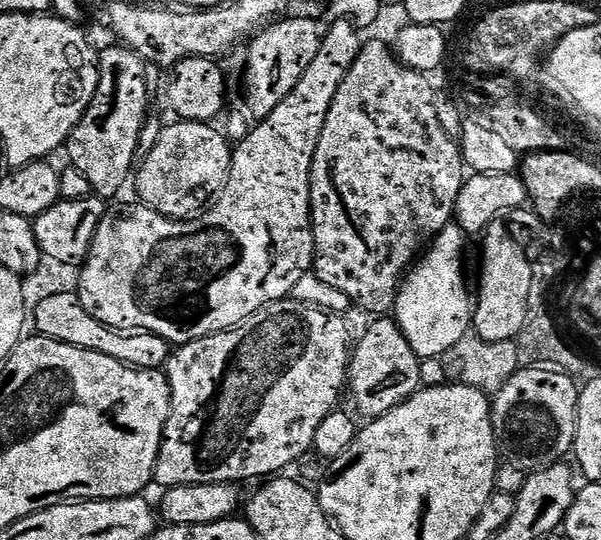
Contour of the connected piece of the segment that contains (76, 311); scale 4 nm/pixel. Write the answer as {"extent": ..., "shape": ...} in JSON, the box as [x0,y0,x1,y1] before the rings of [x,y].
{"extent":[31,292,171,369],"shape":[[[76,292],[52,295],[39,303],[31,312],[31,320],[37,323],[36,331],[40,335],[63,342],[67,346],[79,346],[83,350],[95,350],[99,354],[107,354],[107,358],[115,358],[132,368],[164,369],[171,355],[171,345],[159,334],[140,330],[122,330],[112,328],[87,314],[83,310],[81,298]]]}

